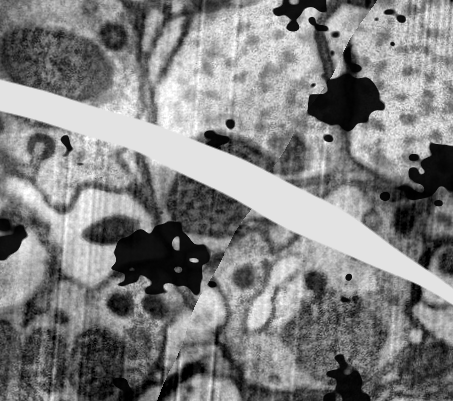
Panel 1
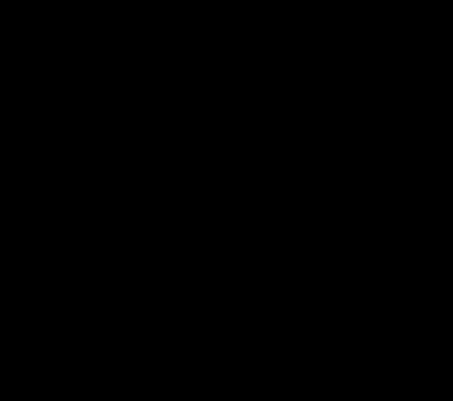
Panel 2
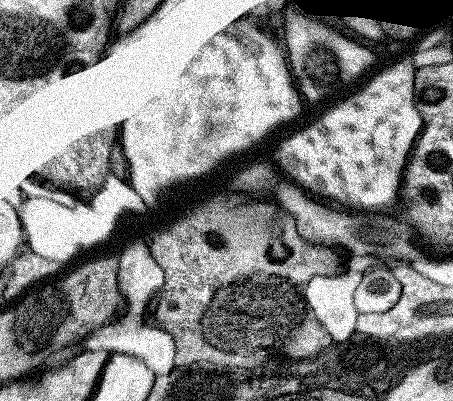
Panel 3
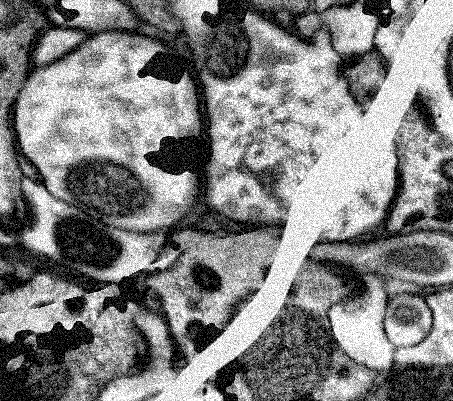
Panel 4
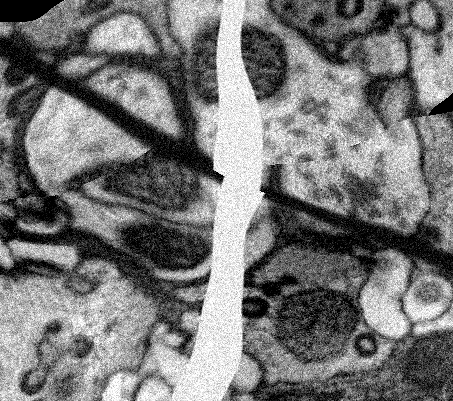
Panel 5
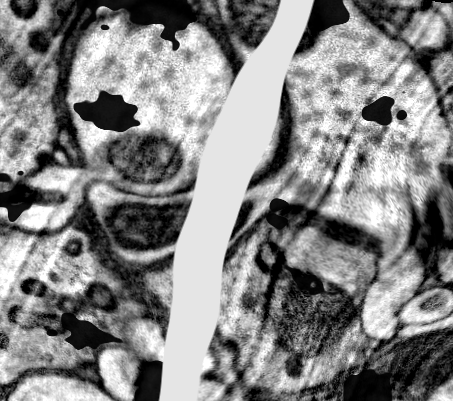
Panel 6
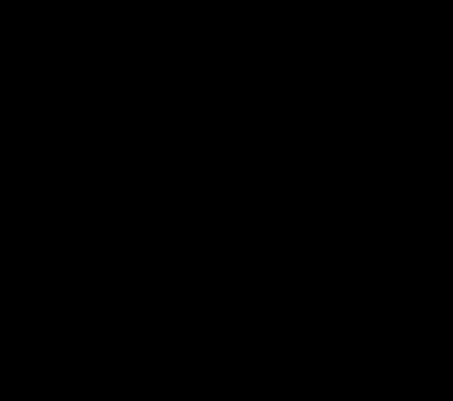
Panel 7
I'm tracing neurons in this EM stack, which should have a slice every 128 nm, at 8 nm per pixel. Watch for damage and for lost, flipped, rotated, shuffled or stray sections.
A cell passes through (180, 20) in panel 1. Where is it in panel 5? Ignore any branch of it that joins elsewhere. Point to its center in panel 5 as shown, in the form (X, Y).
(77, 66)

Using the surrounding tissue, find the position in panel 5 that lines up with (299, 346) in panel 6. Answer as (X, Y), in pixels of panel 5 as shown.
(302, 340)

